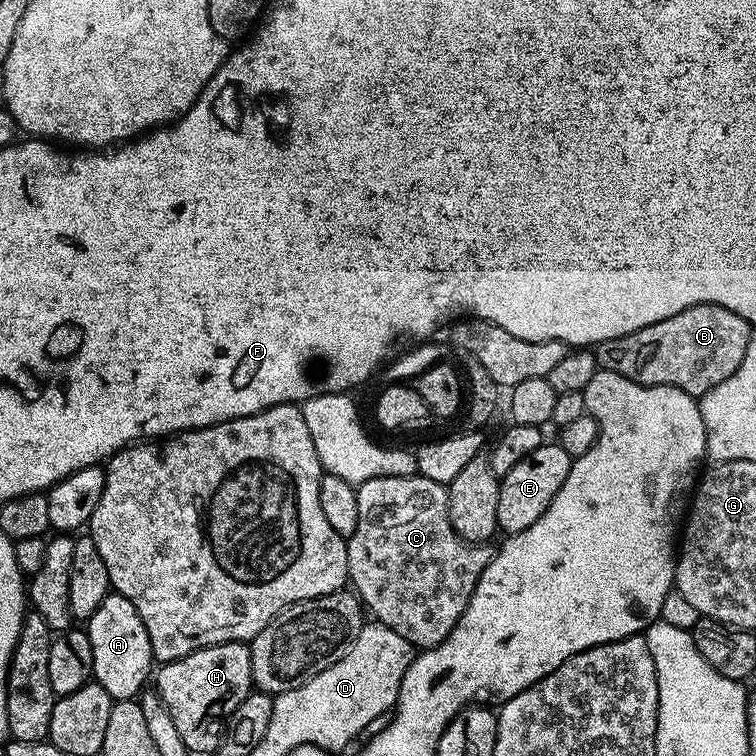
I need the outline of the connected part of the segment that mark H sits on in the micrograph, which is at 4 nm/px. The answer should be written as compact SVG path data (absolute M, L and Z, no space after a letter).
M244 642L215 644L181 660L159 665L154 676L154 690L162 698L166 710L170 710L170 718L174 718L174 726L189 753L215 753L219 749L228 720L253 691L251 653L251 647Z

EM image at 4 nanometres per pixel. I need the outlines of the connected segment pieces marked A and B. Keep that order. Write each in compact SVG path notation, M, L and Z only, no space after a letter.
M109 591L108 596L102 598L102 606L98 606L98 610L94 610L92 617L86 621L86 631L90 638L90 650L94 650L92 674L95 683L100 684L113 701L139 697L147 685L144 683L147 680L149 683L153 675L154 661L150 634L146 634L146 626L138 610L134 610L134 602L130 602L130 598L122 598L122 594Z
M699 304L682 310L682 314L674 314L674 318L654 322L654 326L646 326L642 330L634 330L634 334L610 338L595 345L594 351L596 363L600 368L610 370L614 374L622 374L646 386L669 384L699 398L705 396L714 386L718 386L718 382L726 382L726 378L730 378L730 374L734 374L734 370L742 366L746 342L750 342L752 331L748 321L734 314L734 310L726 310L717 304Z

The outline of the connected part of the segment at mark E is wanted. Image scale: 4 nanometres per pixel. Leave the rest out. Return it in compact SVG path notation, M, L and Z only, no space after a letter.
M546 442L526 454L518 466L510 469L510 474L500 477L500 493L498 494L498 522L497 529L501 533L513 536L538 522L542 514L546 514L546 506L554 502L554 494L562 490L562 482L572 469L573 457L562 450L559 442Z

